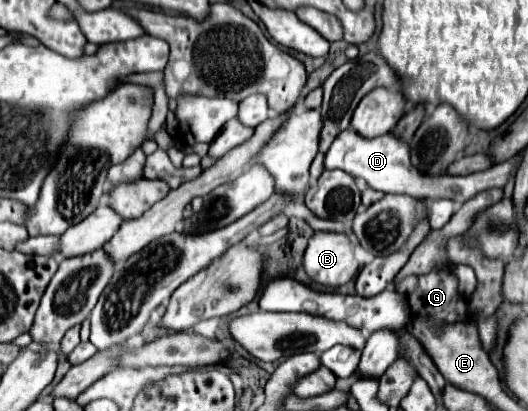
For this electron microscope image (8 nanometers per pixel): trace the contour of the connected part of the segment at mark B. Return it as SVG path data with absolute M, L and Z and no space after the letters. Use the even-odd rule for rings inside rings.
M316 231L304 253L304 271L318 285L346 285L358 271L352 241L340 233Z

